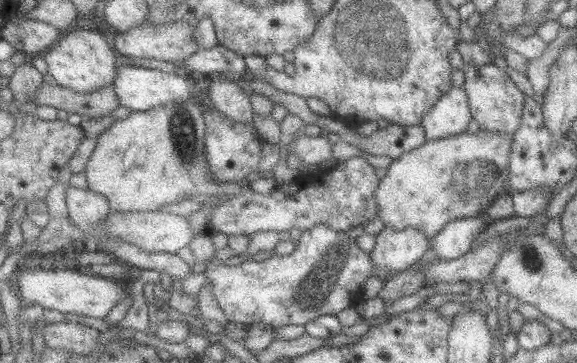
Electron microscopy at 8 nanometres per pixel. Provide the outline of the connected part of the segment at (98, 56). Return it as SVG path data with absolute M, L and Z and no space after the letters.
M77 28L53 46L44 56L44 60L56 84L81 94L95 92L113 84L117 78L120 65L117 64L117 54L111 46L105 38L105 31Z

